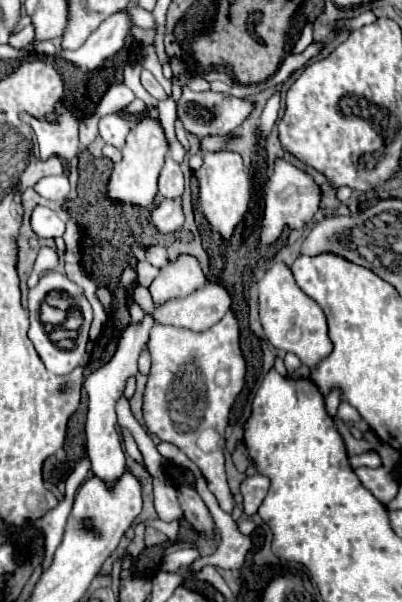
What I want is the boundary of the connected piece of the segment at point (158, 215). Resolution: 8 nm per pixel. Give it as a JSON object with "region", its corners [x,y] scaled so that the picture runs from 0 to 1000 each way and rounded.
{"region":[[[408,331],[383,350],[378,350],[378,370],[393,377],[403,387],[438,384],[458,374],[458,350],[453,337],[433,331]]]}

